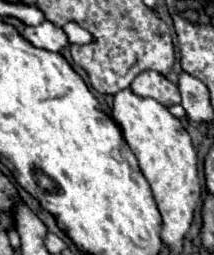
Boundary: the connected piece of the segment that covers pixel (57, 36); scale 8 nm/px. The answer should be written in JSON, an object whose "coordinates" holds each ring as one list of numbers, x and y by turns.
{"coordinates":[[42,22,38,26,26,26,22,36,36,48,44,48,50,52,60,52,64,46,68,46,68,38,62,32,62,28,50,22]]}

